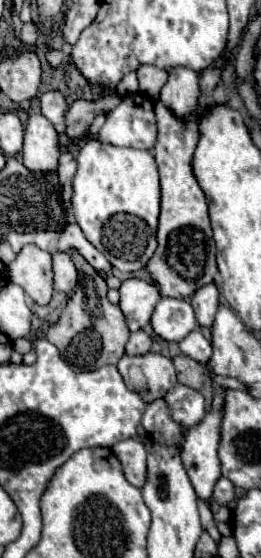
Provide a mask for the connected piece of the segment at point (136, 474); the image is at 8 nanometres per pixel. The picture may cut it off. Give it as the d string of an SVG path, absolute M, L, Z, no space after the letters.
M128 438L122 440L118 444L112 446L114 454L118 456L122 468L124 468L124 476L130 484L134 484L136 488L144 486L146 474L148 474L148 466L146 466L146 448L142 446L142 442L138 442L136 438Z

